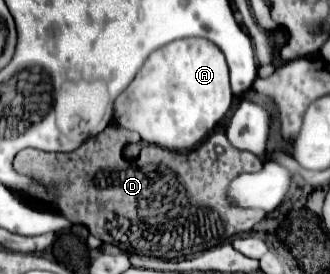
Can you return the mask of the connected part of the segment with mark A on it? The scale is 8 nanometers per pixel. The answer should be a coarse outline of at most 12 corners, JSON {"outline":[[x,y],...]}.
{"outline":[[187,37],[147,57],[113,123],[189,151],[225,117],[227,61]]}

